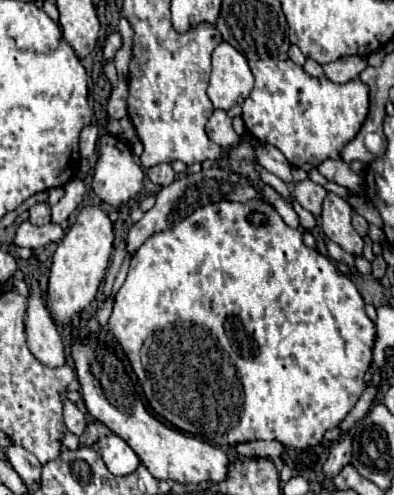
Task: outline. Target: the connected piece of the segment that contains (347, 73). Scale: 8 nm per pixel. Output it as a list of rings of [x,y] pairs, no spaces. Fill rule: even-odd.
[[[348,56],[348,58],[340,58],[336,62],[328,62],[324,64],[324,74],[328,80],[344,84],[348,80],[358,78],[358,74],[366,68],[366,60],[360,56]]]

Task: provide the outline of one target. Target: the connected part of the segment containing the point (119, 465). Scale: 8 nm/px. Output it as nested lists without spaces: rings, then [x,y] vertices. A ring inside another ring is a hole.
[[[116,434],[104,436],[98,440],[98,450],[114,476],[128,476],[140,466],[136,452]]]

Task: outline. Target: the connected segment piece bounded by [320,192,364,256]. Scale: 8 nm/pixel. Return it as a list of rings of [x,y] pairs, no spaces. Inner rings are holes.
[[[328,192],[328,196],[324,198],[324,204],[322,204],[322,214],[320,214],[322,232],[332,242],[340,244],[344,250],[358,256],[358,254],[362,254],[364,242],[358,236],[358,232],[352,228],[350,216],[352,216],[350,204],[346,200],[342,200],[340,196]]]

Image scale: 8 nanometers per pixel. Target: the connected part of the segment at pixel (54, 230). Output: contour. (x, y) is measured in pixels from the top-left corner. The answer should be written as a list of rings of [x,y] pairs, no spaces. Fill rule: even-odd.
[[[22,222],[16,230],[14,244],[26,246],[26,248],[42,248],[50,242],[58,242],[64,236],[64,230],[58,224],[46,224],[46,226],[32,226],[30,222]]]

